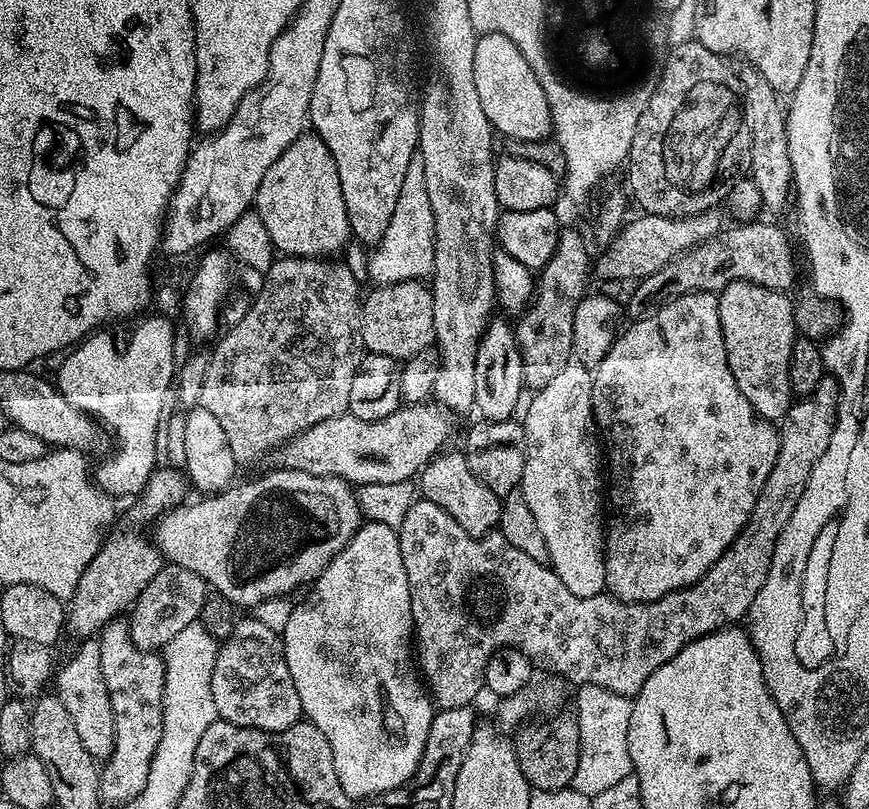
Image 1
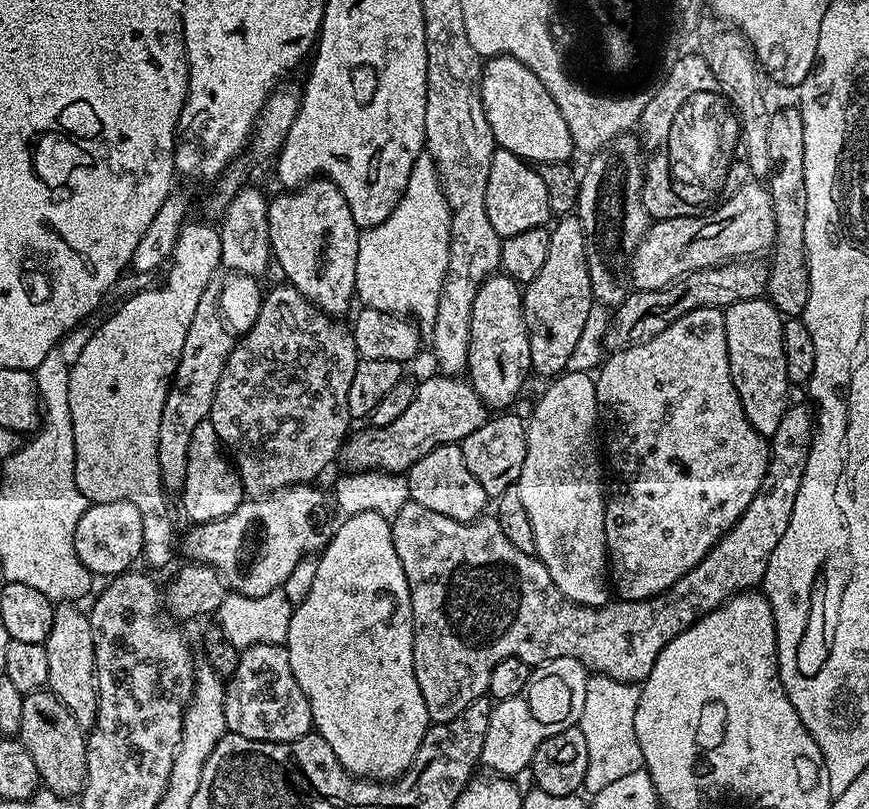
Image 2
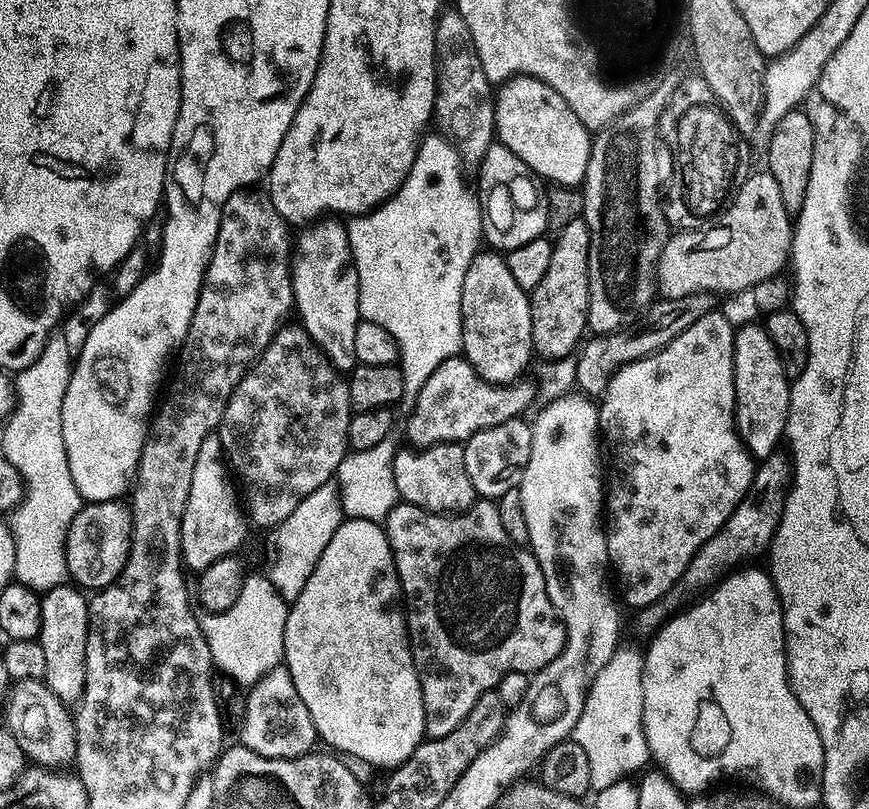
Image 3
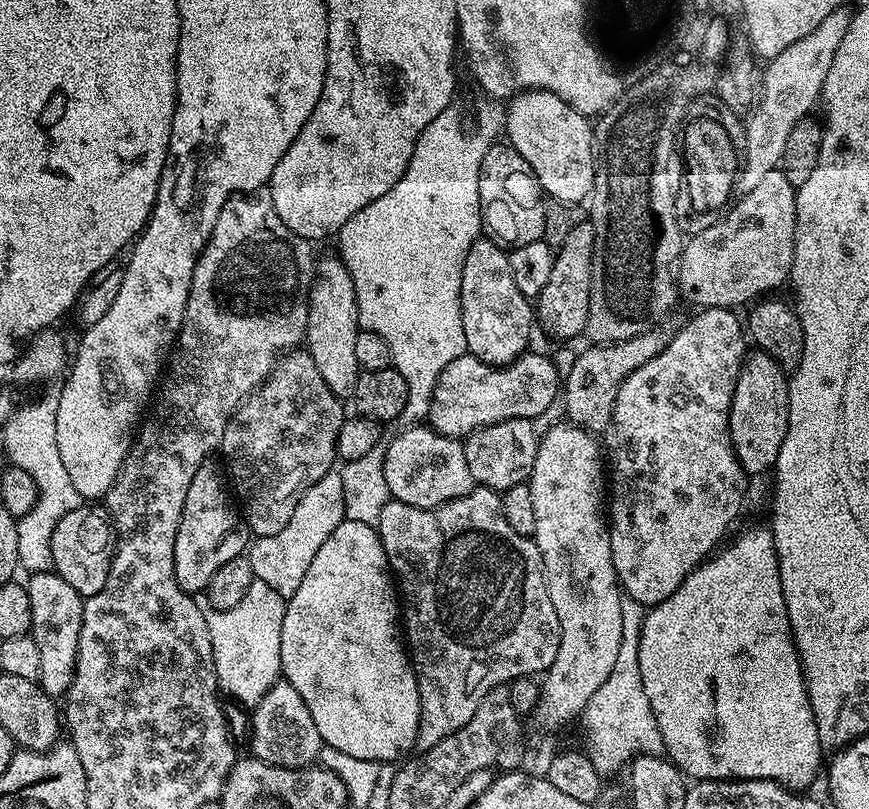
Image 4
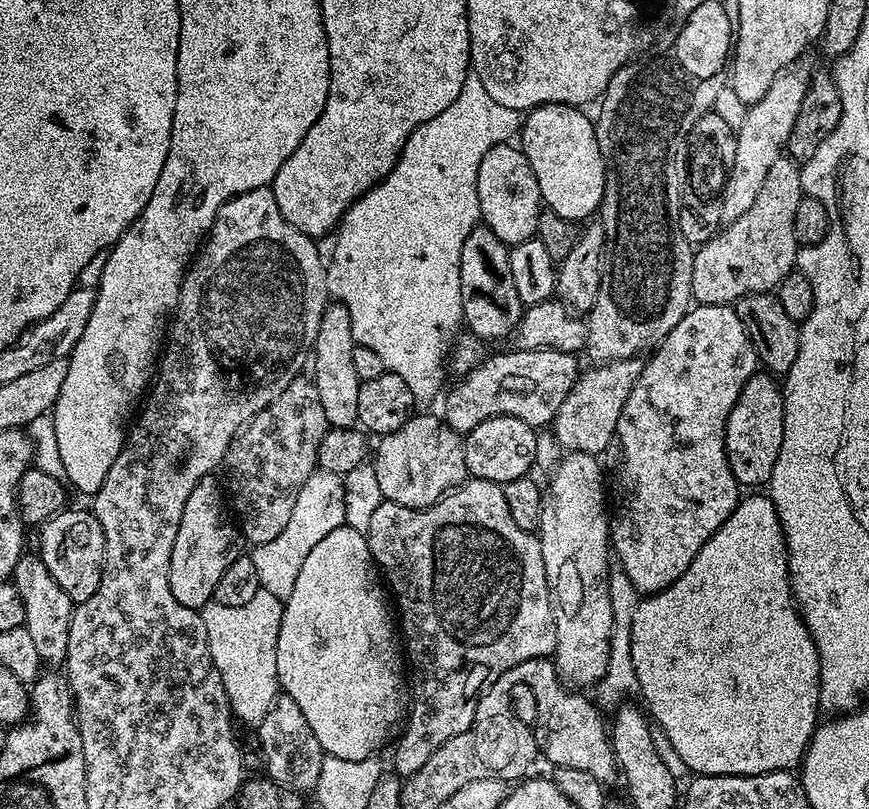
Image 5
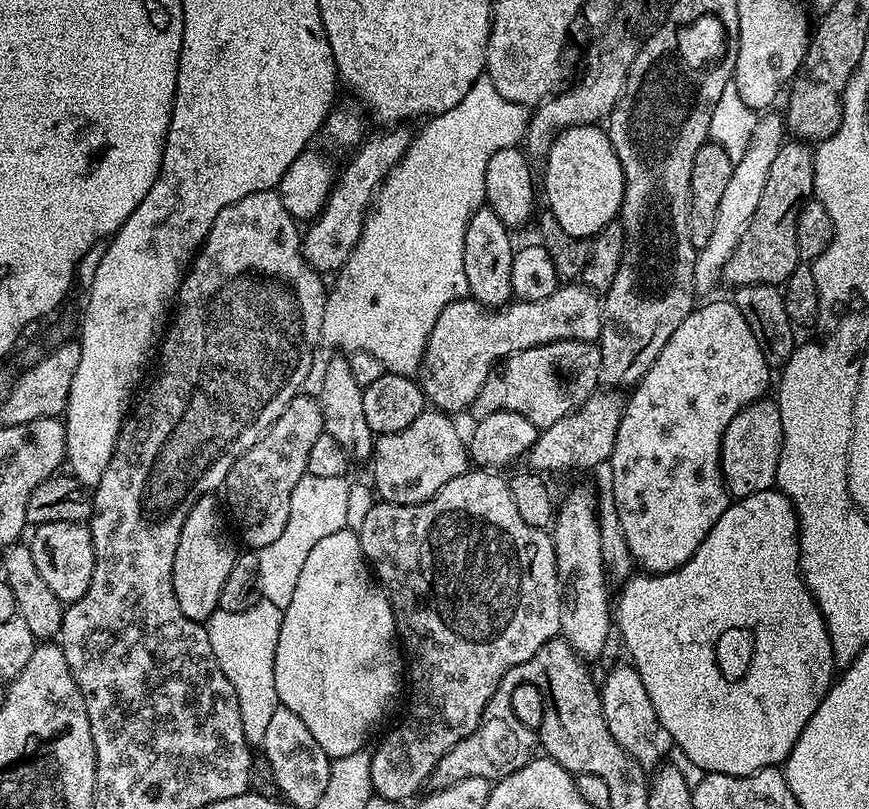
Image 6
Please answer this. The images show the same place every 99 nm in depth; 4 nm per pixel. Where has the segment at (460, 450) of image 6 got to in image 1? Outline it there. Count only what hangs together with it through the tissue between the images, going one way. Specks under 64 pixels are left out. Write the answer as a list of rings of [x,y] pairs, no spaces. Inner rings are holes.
[[[441,451],[439,456],[436,456],[420,471],[419,495],[425,500],[434,502],[434,506],[446,510],[446,514],[450,514],[450,518],[454,518],[454,522],[458,522],[458,526],[462,526],[462,530],[466,530],[466,534],[481,537],[497,531],[500,523],[502,497],[494,494],[494,490],[490,490],[490,486],[486,486],[482,482],[478,482],[478,478],[474,478],[474,470],[470,470],[463,451],[448,451]]]

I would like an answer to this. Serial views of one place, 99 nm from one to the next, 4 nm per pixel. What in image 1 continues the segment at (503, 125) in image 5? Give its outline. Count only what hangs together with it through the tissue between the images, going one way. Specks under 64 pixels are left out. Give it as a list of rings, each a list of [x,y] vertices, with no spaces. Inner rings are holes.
[[[414,158],[410,162],[406,179],[402,182],[402,194],[398,194],[398,206],[394,206],[394,218],[390,218],[390,226],[386,226],[386,234],[382,234],[373,252],[376,253],[368,260],[368,276],[373,280],[373,285],[431,277],[434,262],[434,210],[430,210],[430,197],[426,194],[423,160]]]

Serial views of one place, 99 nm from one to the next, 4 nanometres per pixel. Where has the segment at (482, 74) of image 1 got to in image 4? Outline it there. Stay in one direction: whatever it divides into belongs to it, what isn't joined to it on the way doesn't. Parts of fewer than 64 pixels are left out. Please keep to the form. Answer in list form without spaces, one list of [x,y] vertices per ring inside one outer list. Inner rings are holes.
[[[541,88],[521,90],[507,104],[507,143],[526,158],[545,193],[562,204],[587,201],[592,195],[592,183],[596,177],[594,128],[589,117],[562,102],[558,94],[544,92]]]

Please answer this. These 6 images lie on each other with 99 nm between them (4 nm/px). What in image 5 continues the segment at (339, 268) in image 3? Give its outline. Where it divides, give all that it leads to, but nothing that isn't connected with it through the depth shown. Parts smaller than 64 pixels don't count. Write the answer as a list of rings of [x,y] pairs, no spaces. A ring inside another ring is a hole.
[[[339,302],[329,303],[320,319],[314,345],[314,379],[318,386],[318,396],[322,398],[322,408],[326,410],[326,418],[333,428],[354,428],[358,424],[358,390],[362,381],[354,371],[356,345],[346,306]]]

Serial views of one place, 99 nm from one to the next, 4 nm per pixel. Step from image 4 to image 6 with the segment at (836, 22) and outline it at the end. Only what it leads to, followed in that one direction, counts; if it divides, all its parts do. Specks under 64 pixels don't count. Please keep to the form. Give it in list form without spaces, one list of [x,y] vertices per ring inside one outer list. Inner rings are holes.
[[[768,110],[757,119],[753,127],[753,134],[745,152],[735,161],[733,174],[722,198],[716,215],[714,215],[713,230],[710,231],[709,241],[698,249],[696,253],[696,265],[694,266],[694,282],[697,293],[703,294],[715,286],[716,280],[721,279],[726,262],[730,254],[738,246],[742,234],[750,226],[754,218],[754,210],[758,210],[758,202],[762,198],[762,190],[766,190],[766,178],[770,174],[770,165],[778,154],[780,147],[786,142],[786,125],[783,115],[776,110]]]

